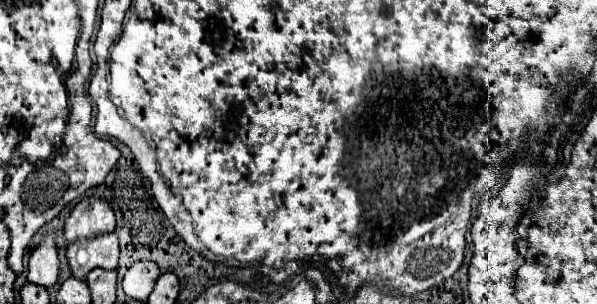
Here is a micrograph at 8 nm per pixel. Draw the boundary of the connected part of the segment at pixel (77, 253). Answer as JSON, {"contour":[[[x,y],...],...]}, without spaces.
{"contour":[[[105,234],[93,240],[77,240],[67,248],[67,262],[75,278],[85,278],[91,270],[115,270],[119,260],[119,240],[115,234]]]}

